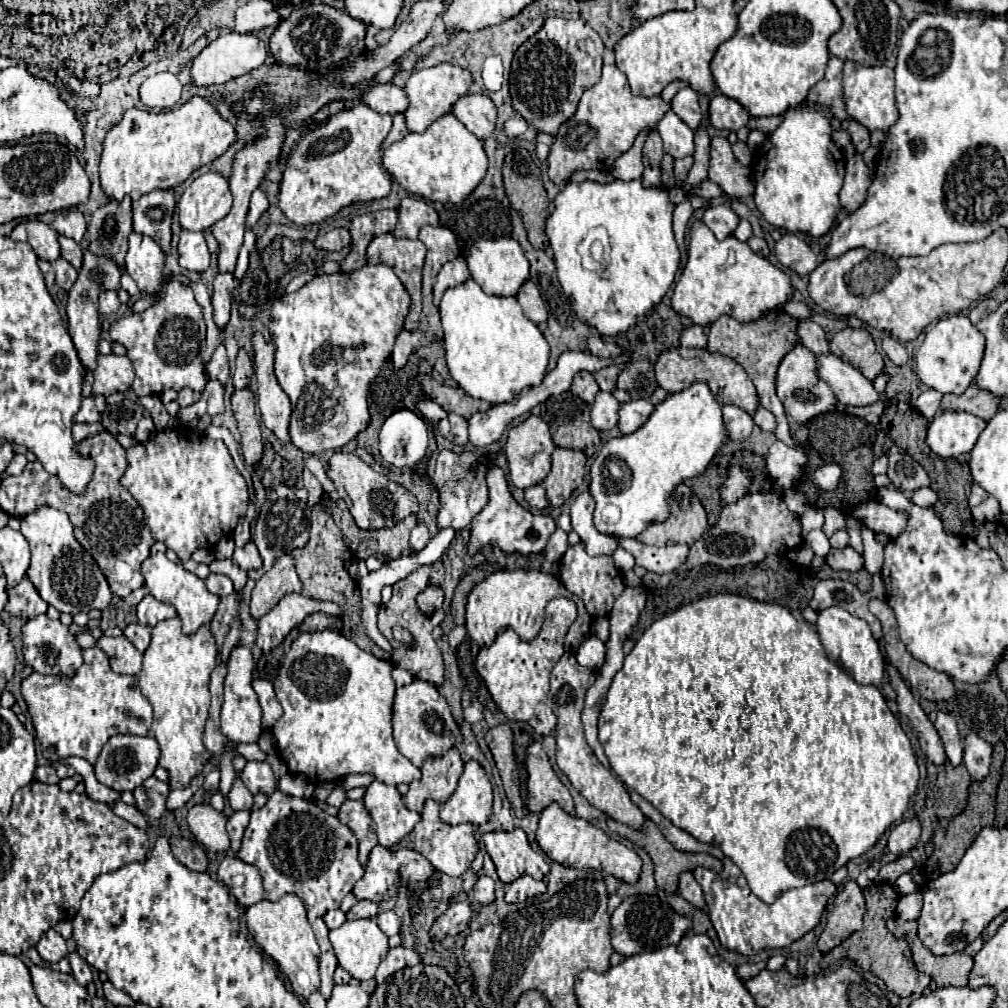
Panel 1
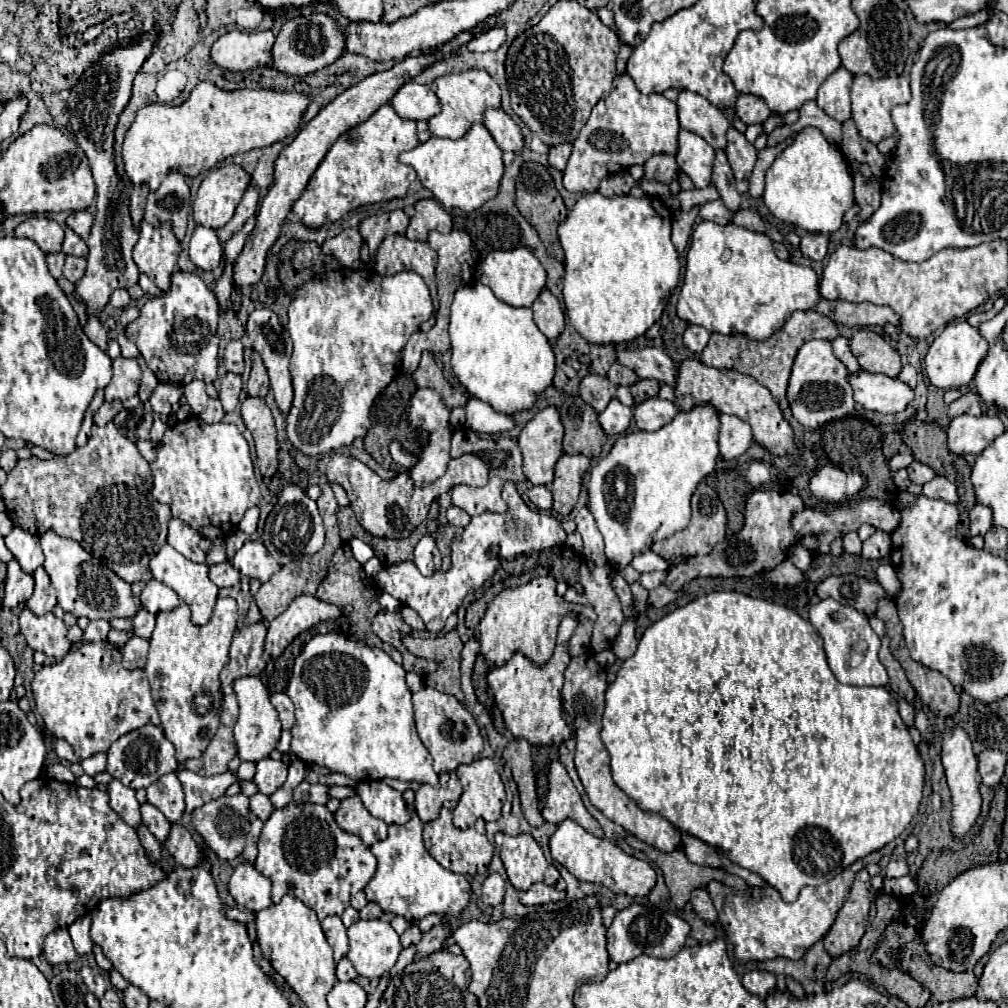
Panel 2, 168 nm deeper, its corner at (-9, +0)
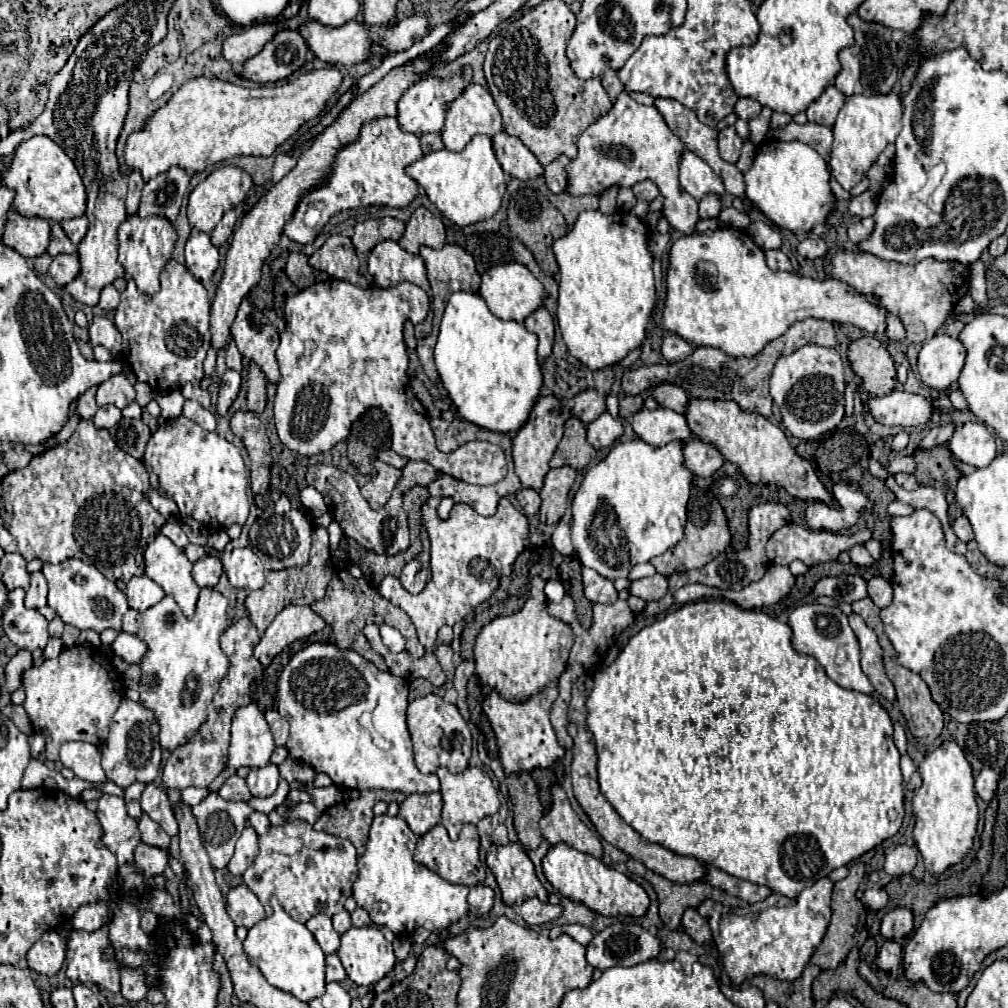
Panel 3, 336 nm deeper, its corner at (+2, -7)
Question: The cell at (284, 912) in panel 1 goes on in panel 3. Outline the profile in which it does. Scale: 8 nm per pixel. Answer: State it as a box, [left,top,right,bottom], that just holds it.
[244,899,324,1003]

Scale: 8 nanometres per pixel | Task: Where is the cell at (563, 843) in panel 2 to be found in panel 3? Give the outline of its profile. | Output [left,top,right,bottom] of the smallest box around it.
[542,843,650,917]

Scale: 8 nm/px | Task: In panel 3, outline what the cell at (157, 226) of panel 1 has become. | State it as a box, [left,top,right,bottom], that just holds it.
[138,165,192,221]

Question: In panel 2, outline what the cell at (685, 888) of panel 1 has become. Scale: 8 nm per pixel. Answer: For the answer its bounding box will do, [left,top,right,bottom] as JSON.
[691,888,717,924]

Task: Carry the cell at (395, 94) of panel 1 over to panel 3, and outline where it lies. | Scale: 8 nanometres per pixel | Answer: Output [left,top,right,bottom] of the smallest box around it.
[398,67,472,135]

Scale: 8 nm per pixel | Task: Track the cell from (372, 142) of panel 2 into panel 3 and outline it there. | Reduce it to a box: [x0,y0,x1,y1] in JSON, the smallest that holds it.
[284,117,424,243]

